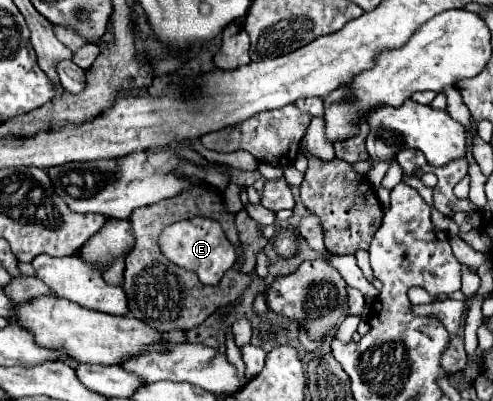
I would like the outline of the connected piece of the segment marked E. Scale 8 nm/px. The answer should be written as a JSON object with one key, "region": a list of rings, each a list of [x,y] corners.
{"region":[[[194,217],[188,221],[178,221],[174,225],[168,225],[160,235],[160,247],[162,253],[172,263],[196,273],[202,285],[218,285],[224,273],[236,263],[234,245],[226,239],[220,223],[206,217]]]}

